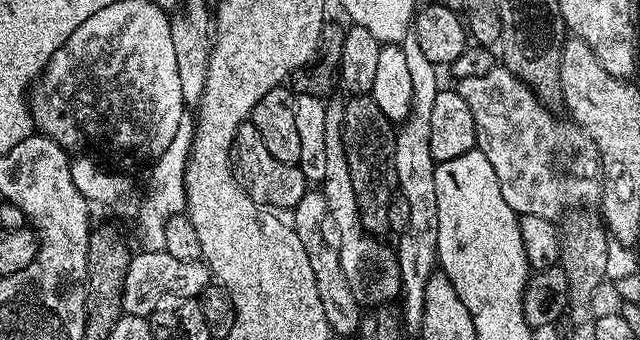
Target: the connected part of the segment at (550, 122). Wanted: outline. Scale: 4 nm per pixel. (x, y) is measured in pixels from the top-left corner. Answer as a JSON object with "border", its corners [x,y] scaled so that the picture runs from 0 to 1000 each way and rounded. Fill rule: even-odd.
{"border":[[[781,188],[770,191],[759,224],[717,232],[709,262],[722,282],[722,294],[728,294],[741,341],[745,432],[759,459],[759,471],[766,471],[772,518],[778,518],[778,553],[784,553],[791,600],[797,600],[808,635],[820,629],[875,647],[889,624],[919,612],[913,606],[930,609],[936,597],[941,568],[938,450],[928,412],[922,412],[919,391],[902,359],[861,335],[856,326],[861,321],[838,285],[822,244],[809,238]]]}

